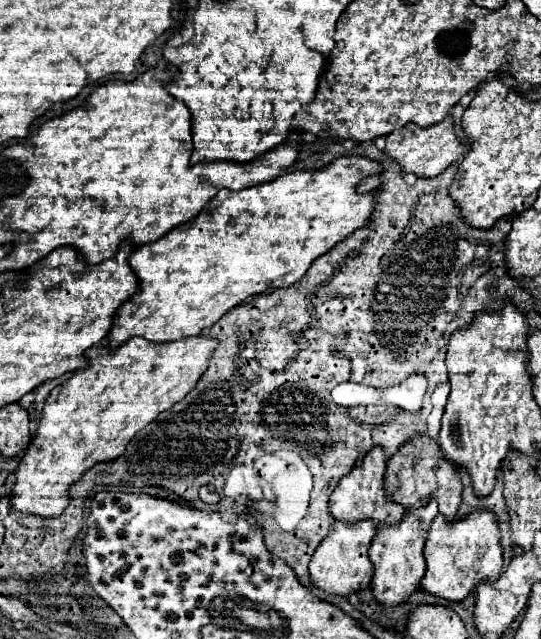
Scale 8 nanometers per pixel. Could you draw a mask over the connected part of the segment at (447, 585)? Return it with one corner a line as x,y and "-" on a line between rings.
473,511
461,521
447,523
443,515
437,515
431,523
425,543
427,573
421,579
421,589
447,599
463,601
483,581
495,581
503,573
503,555
499,545
499,523
489,511

